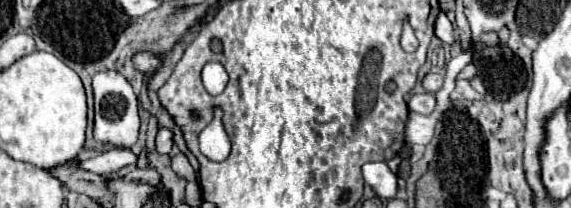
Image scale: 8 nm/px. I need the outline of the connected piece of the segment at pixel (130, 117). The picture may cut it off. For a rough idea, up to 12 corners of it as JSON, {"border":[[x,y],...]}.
{"border":[[117,71],[93,77],[95,139],[131,147],[137,95]]}

